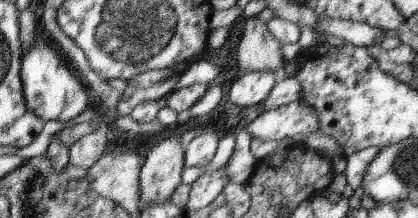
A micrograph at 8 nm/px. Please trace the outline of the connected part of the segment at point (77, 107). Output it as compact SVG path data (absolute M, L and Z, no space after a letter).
M42 29L35 33L34 43L21 55L19 81L25 107L44 123L49 120L64 123L73 118L80 118L81 113L87 109L87 89L81 86L80 79L76 79L66 69L58 53L42 40L41 33Z

